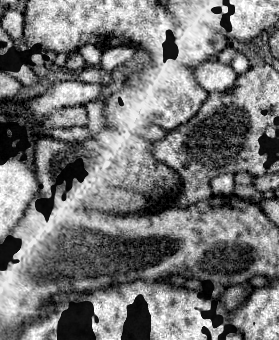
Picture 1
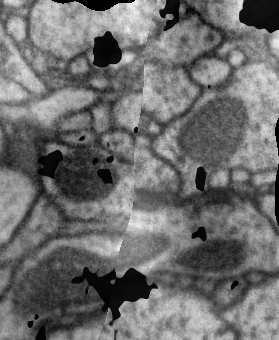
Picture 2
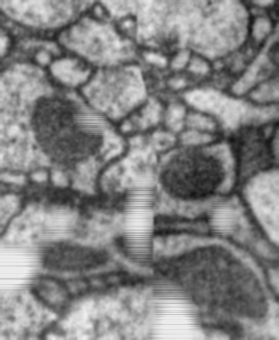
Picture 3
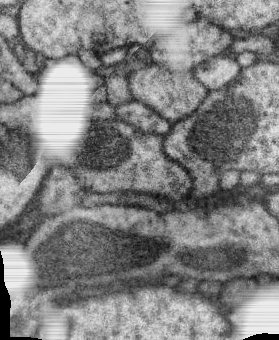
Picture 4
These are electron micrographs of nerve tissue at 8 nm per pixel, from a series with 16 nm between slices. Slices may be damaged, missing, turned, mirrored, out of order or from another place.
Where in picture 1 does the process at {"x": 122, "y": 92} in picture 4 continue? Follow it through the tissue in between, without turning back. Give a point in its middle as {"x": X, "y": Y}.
{"x": 97, "y": 115}

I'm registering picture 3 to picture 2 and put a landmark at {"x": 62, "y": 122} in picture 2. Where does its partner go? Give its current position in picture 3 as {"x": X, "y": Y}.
{"x": 215, "y": 122}

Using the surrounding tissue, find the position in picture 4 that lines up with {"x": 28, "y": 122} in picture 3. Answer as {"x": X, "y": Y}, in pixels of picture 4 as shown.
{"x": 260, "y": 123}

